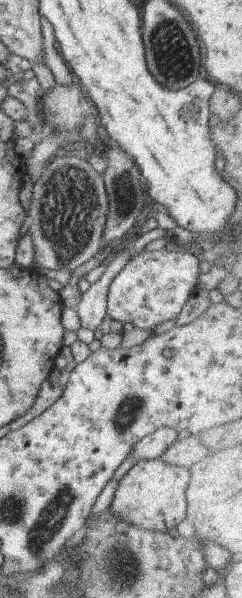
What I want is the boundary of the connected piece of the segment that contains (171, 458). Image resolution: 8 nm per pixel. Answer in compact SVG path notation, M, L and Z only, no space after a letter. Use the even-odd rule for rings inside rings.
M193 434L178 441L172 441L160 454L160 459L168 465L189 468L193 463L207 455L207 449L203 447L198 438Z

